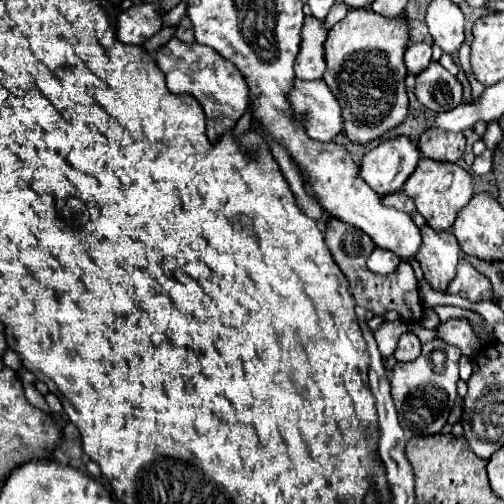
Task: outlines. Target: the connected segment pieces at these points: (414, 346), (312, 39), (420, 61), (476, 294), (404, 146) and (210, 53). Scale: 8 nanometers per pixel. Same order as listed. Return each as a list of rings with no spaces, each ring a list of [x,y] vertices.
[[[406,332],[406,334],[402,334],[402,338],[398,342],[394,358],[398,362],[412,362],[420,356],[420,350],[422,350],[422,342],[412,332]]]
[[[306,16],[306,22],[312,24],[304,24],[302,26],[302,44],[300,44],[300,52],[296,56],[296,78],[300,80],[316,80],[322,78],[324,70],[326,70],[326,62],[324,62],[324,50],[322,44],[326,40],[326,30],[316,20],[314,16]]]
[[[416,42],[416,44],[410,44],[406,48],[406,54],[404,54],[404,60],[406,60],[406,66],[412,74],[418,74],[424,70],[424,66],[428,66],[432,58],[432,46],[426,44],[426,42]]]
[[[460,260],[456,278],[448,286],[448,294],[458,294],[470,302],[484,302],[492,300],[492,284],[468,260]]]
[[[400,136],[386,140],[384,144],[364,154],[360,164],[360,178],[370,184],[370,188],[380,198],[384,198],[388,194],[394,194],[396,190],[402,190],[418,160],[418,146],[410,138]]]
[[[172,38],[156,52],[156,62],[166,74],[168,90],[172,90],[172,94],[190,94],[200,102],[206,114],[206,136],[212,142],[216,142],[224,132],[236,126],[238,118],[248,106],[248,86],[244,82],[244,76],[240,74],[240,70],[236,70],[236,66],[232,66],[232,62],[220,58],[220,54],[216,54],[216,50],[212,50],[210,46],[202,46],[198,42],[186,44],[178,38]]]

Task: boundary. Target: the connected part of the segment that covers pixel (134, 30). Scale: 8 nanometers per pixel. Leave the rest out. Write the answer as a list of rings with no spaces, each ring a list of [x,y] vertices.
[[[140,4],[132,6],[118,16],[116,36],[124,44],[138,44],[142,46],[148,38],[164,28],[164,14],[156,14],[156,6]]]

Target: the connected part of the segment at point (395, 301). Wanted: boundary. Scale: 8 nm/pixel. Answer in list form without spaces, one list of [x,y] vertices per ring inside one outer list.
[[[338,218],[328,220],[324,240],[326,240],[328,250],[334,256],[334,262],[346,274],[346,278],[350,282],[350,292],[352,292],[358,308],[368,310],[374,316],[384,316],[386,312],[396,310],[400,314],[400,318],[406,322],[422,318],[424,306],[418,296],[418,282],[414,278],[414,270],[412,270],[410,262],[402,262],[392,274],[386,274],[386,276],[372,274],[372,270],[368,270],[368,266],[366,266],[366,260],[368,260],[370,252],[374,250],[372,238],[368,234],[360,232],[360,228],[348,226],[346,222],[340,222]]]

